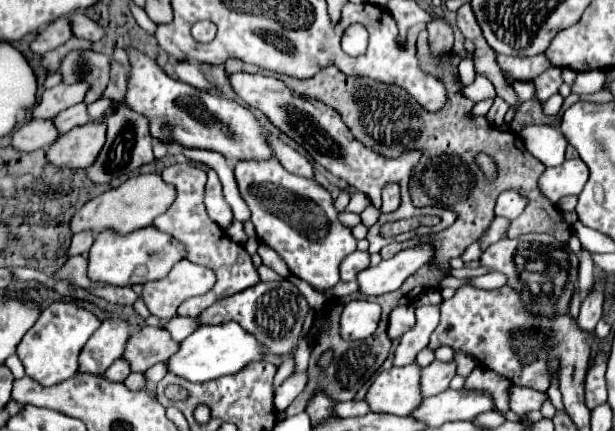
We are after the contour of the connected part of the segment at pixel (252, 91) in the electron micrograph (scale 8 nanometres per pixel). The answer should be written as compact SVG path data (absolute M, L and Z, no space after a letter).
M237 72L237 74L229 74L227 78L229 78L229 84L231 84L233 92L241 100L245 100L251 108L261 110L269 118L269 122L273 126L277 126L283 134L291 136L295 142L303 144L303 148L311 154L311 158L315 162L319 162L323 168L327 168L333 176L343 178L345 182L349 182L351 186L355 186L357 190L361 190L363 194L367 194L369 200L371 200L371 204L375 208L381 208L381 193L385 184L397 182L401 186L401 204L399 204L399 208L395 212L391 212L391 214L383 214L379 218L379 222L367 234L367 240L371 244L369 246L369 252L379 252L383 246L387 246L391 242L403 242L403 240L409 240L413 236L419 236L419 232L413 230L413 232L399 234L399 236L393 236L393 238L383 238L383 236L379 236L379 228L383 224L387 224L387 222L395 222L395 220L403 220L403 218L413 218L413 216L439 216L441 222L435 228L431 228L429 232L441 232L441 230L445 230L447 226L453 224L455 212L449 210L449 208L415 208L411 204L407 184L409 184L411 168L413 168L413 164L417 164L419 154L405 154L403 158L395 158L395 160L383 158L381 154L373 152L371 148L367 148L359 140L355 140L355 136L349 132L349 128L343 124L341 116L331 106L323 104L321 100L305 98L305 96L293 92L291 88L287 88L275 76L261 76L261 74Z

